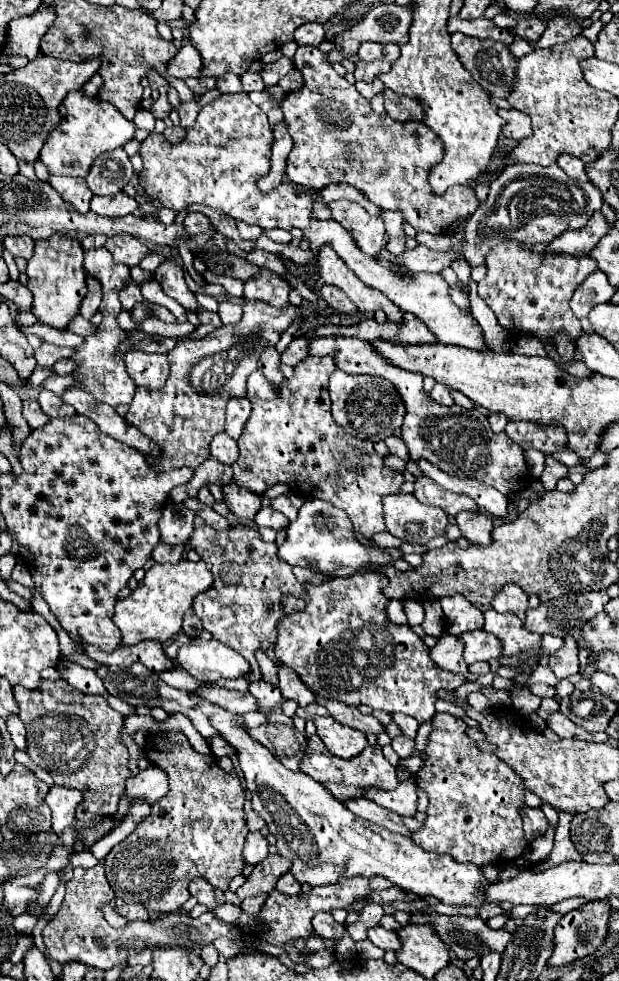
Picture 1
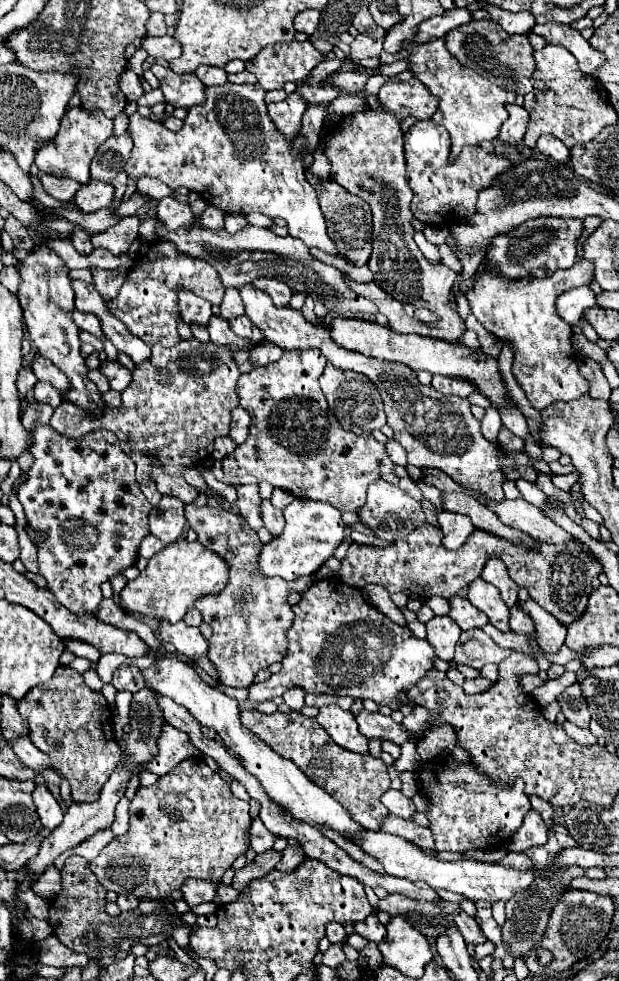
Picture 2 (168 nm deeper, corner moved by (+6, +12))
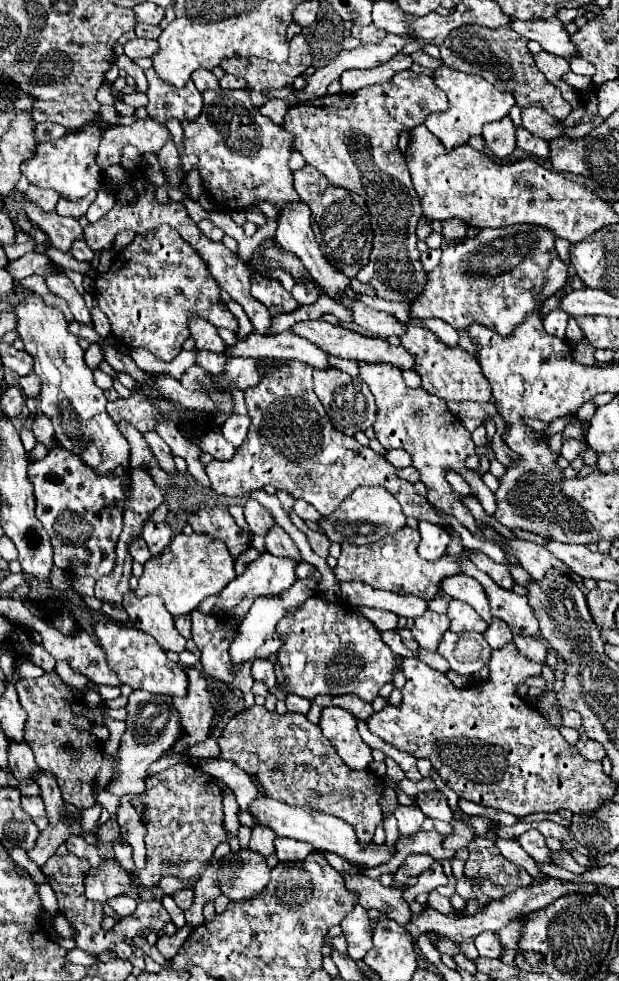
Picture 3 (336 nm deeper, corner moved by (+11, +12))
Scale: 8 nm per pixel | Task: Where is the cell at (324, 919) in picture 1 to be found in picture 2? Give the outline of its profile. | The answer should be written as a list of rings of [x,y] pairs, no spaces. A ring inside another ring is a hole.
[[[328,922],[328,924],[326,924],[326,936],[330,938],[330,942],[332,942],[332,944],[342,942],[342,940],[344,940],[344,936],[346,936],[344,926],[342,926],[340,922]]]

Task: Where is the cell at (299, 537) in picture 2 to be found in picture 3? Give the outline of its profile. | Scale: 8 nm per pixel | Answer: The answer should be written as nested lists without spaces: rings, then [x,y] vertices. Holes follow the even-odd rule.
[[[261,554],[257,560],[253,560],[247,570],[237,576],[233,582],[229,582],[229,586],[225,586],[225,590],[219,592],[217,596],[217,604],[213,606],[213,614],[215,616],[225,616],[229,614],[243,598],[259,598],[261,594],[267,596],[267,594],[279,594],[281,590],[289,590],[289,586],[293,586],[295,582],[295,562],[289,560],[289,558],[277,558],[277,556],[271,556],[271,554]]]

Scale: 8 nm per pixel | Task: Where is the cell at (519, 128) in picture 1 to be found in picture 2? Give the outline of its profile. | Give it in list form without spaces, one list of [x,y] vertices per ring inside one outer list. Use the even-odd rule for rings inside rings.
[[[508,104],[506,110],[510,112],[510,116],[508,116],[508,120],[502,124],[502,128],[500,128],[500,136],[498,136],[498,138],[500,138],[502,142],[516,144],[516,142],[522,140],[526,128],[528,128],[530,118],[528,118],[528,112],[526,112],[522,106]]]

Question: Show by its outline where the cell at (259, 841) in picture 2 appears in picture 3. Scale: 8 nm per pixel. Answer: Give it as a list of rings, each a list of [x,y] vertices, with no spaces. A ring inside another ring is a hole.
[[[255,826],[253,828],[253,834],[251,834],[251,842],[249,842],[249,848],[263,854],[263,856],[269,856],[275,852],[275,846],[273,846],[273,840],[275,840],[275,834],[273,830],[265,828],[265,826]]]

